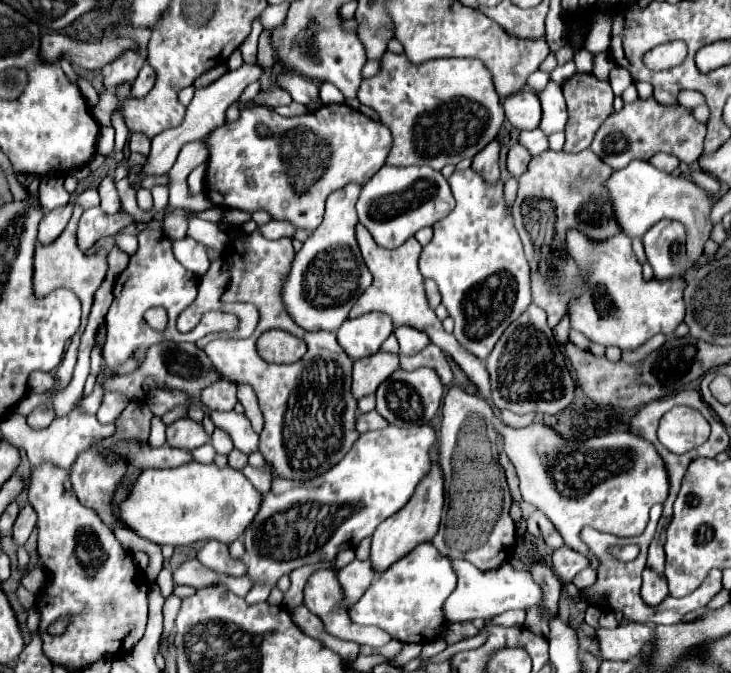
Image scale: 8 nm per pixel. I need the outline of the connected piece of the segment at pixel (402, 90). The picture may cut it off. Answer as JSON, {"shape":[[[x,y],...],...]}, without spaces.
{"shape":[[[387,51],[381,57],[381,73],[371,79],[363,79],[357,99],[371,107],[379,115],[381,123],[389,127],[393,135],[393,147],[385,163],[395,167],[427,165],[435,171],[441,171],[449,163],[457,165],[461,159],[475,157],[489,141],[493,141],[505,121],[491,71],[479,59],[431,59],[427,63],[415,65],[405,55]]]}

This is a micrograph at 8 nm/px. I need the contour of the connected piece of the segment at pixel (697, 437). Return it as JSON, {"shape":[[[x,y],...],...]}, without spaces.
{"shape":[[[675,407],[661,417],[657,437],[671,453],[681,455],[709,439],[709,423],[695,409]]]}

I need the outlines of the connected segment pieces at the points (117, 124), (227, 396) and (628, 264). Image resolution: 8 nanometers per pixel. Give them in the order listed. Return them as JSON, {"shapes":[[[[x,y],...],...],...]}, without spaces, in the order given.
{"shapes":[[[[119,111],[113,113],[113,129],[115,129],[115,153],[119,153],[119,151],[123,151],[123,145],[127,141],[127,137],[129,137],[129,131],[127,131]]],[[[219,383],[203,389],[201,401],[205,407],[211,407],[211,411],[229,411],[237,403],[237,387],[231,383]]],[[[569,231],[567,251],[587,275],[581,299],[569,305],[571,327],[585,333],[593,343],[633,351],[657,333],[673,335],[677,325],[683,323],[683,291],[687,283],[683,279],[645,281],[641,275],[641,263],[637,261],[627,235],[595,243],[579,231]]]]}

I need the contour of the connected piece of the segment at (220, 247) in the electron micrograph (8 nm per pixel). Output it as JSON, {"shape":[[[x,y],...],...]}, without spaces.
{"shape":[[[189,219],[189,229],[187,229],[189,237],[195,237],[195,241],[215,249],[215,251],[225,251],[229,245],[229,235],[211,221],[203,221],[203,219]]]}

